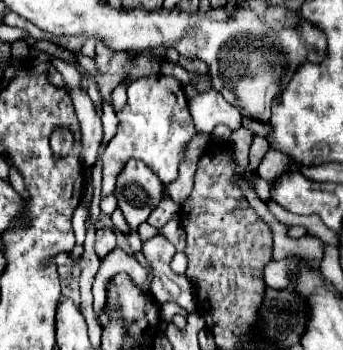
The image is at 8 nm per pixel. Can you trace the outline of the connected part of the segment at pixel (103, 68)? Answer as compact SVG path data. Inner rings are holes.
M97 43L95 63L97 63L97 75L93 75L93 81L97 83L101 101L111 103L113 89L117 85L121 85L125 77L135 81L135 79L141 79L147 75L155 75L161 71L161 65L165 63L165 59L161 55L155 55L153 67L147 67L149 65L147 55L139 55L139 57L131 59L125 53L111 53L101 43Z

